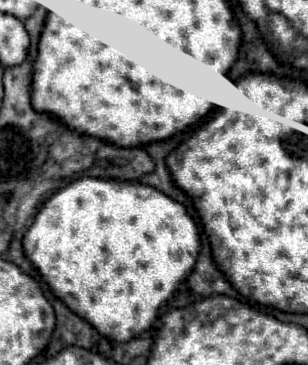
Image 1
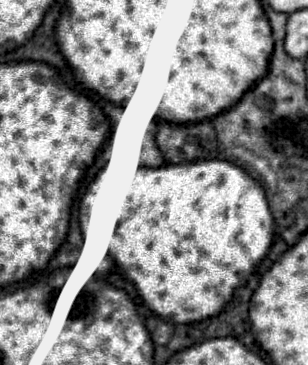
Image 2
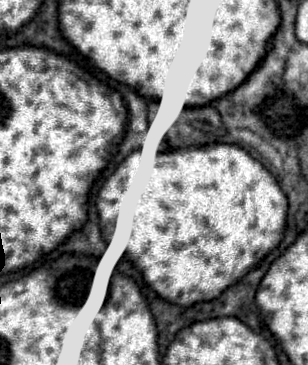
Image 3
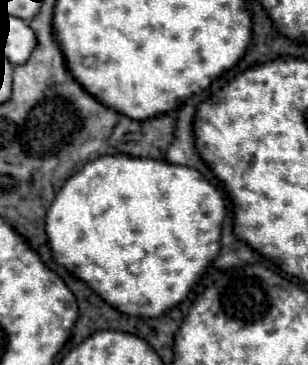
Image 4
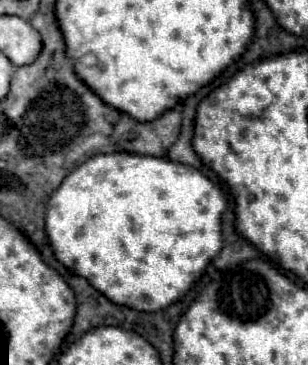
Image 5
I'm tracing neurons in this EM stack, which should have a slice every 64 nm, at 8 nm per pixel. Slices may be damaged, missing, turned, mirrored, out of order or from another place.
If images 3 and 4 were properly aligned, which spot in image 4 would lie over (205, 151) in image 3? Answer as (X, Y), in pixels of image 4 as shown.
(128, 163)

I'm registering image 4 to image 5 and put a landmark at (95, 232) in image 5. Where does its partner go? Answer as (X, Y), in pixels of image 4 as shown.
(98, 234)

